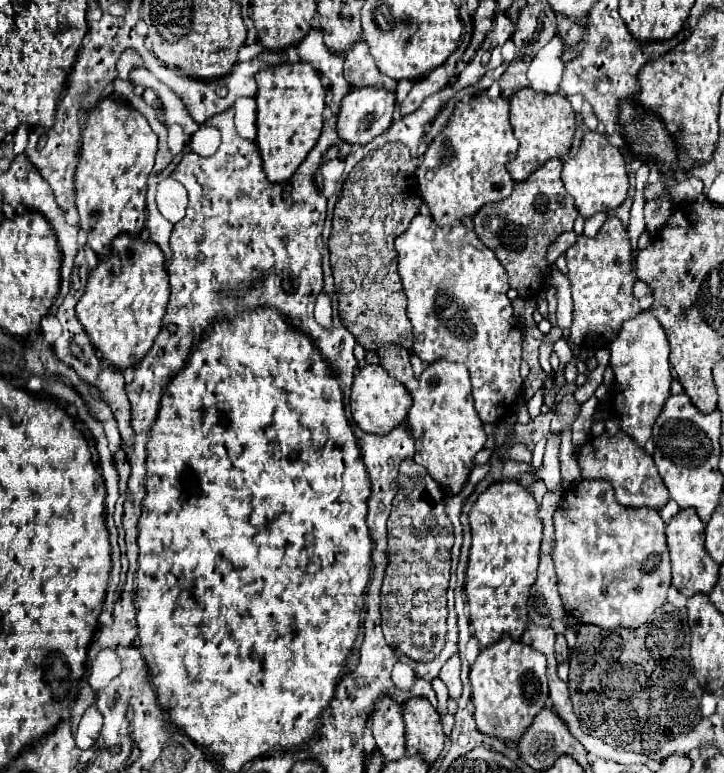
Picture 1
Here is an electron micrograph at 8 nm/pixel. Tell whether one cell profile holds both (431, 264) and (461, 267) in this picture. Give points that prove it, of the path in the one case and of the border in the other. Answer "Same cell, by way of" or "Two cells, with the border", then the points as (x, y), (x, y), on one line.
Same cell, by way of (446, 269)

